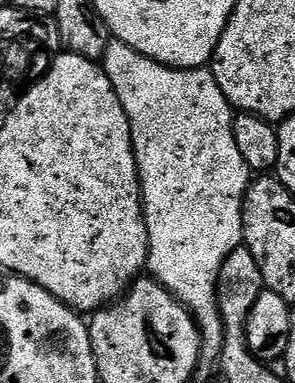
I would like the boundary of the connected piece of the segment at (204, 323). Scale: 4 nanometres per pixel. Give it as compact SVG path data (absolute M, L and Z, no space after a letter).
M119 43L108 48L102 58L101 68L103 74L109 79L109 83L113 83L113 91L129 119L129 127L131 128L131 146L135 152L135 166L139 172L139 192L143 202L143 218L147 224L146 272L160 285L164 285L178 299L180 305L184 305L189 310L199 327L202 356L206 360L208 357L211 363L218 362L219 352L223 350L223 320L219 310L218 295L219 272L225 259L229 259L229 255L234 249L243 245L243 196L247 194L248 184L253 177L252 170L247 168L245 159L241 159L241 153L237 151L237 143L233 139L233 106L227 102L221 87L217 87L217 79L207 67L202 69L170 69L167 65L162 65L145 55L135 53L129 46Z

